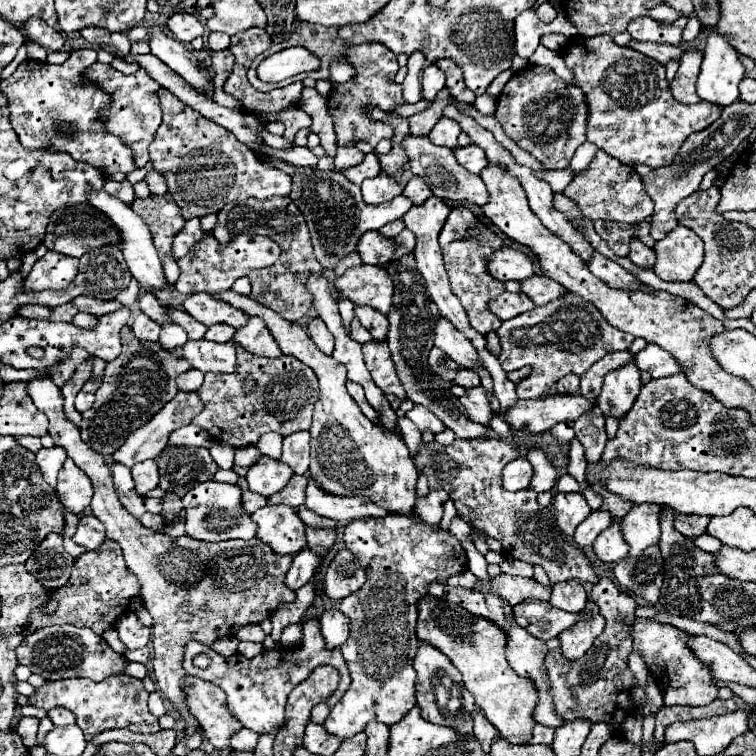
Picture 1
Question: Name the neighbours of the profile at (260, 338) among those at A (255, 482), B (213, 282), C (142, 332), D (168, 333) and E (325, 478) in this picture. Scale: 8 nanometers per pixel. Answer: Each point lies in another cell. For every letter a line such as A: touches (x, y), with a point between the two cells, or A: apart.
A: apart
B: apart
C: apart
D: apart
E: touches (269, 331)

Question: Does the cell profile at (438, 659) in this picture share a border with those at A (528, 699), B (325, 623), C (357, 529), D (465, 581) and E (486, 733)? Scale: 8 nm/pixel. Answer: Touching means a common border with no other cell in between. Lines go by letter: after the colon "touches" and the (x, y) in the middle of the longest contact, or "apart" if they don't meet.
A: touches (456, 668)
B: apart
C: touches (416, 673)
D: apart
E: touches (473, 722)

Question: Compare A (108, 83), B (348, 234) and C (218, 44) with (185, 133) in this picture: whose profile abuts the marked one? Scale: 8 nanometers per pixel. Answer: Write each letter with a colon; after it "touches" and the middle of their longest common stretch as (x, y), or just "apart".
A: touches (160, 123)
B: touches (280, 170)
C: apart

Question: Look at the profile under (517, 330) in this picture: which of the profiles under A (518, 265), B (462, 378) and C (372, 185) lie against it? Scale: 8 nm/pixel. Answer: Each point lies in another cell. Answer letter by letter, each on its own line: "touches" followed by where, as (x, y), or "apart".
A: apart
B: apart
C: apart

